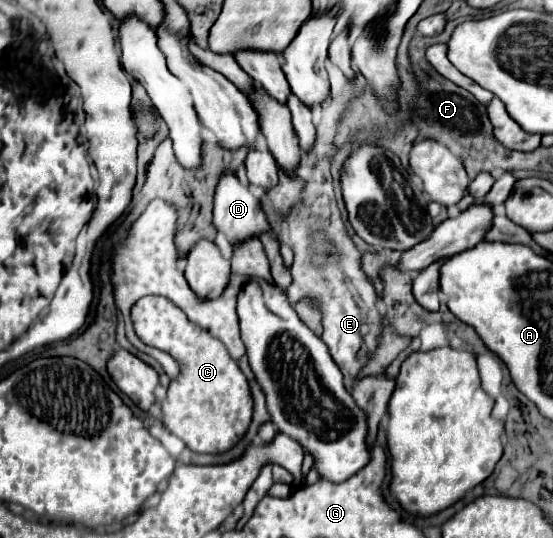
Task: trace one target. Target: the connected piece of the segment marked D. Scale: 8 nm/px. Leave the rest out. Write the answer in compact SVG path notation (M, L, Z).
M225 173L225 177L221 177L221 181L217 185L215 207L213 207L213 225L217 231L223 231L225 239L231 245L241 245L251 237L261 237L263 233L273 233L273 229L261 209L259 197L249 187L241 185L241 181L233 173Z

